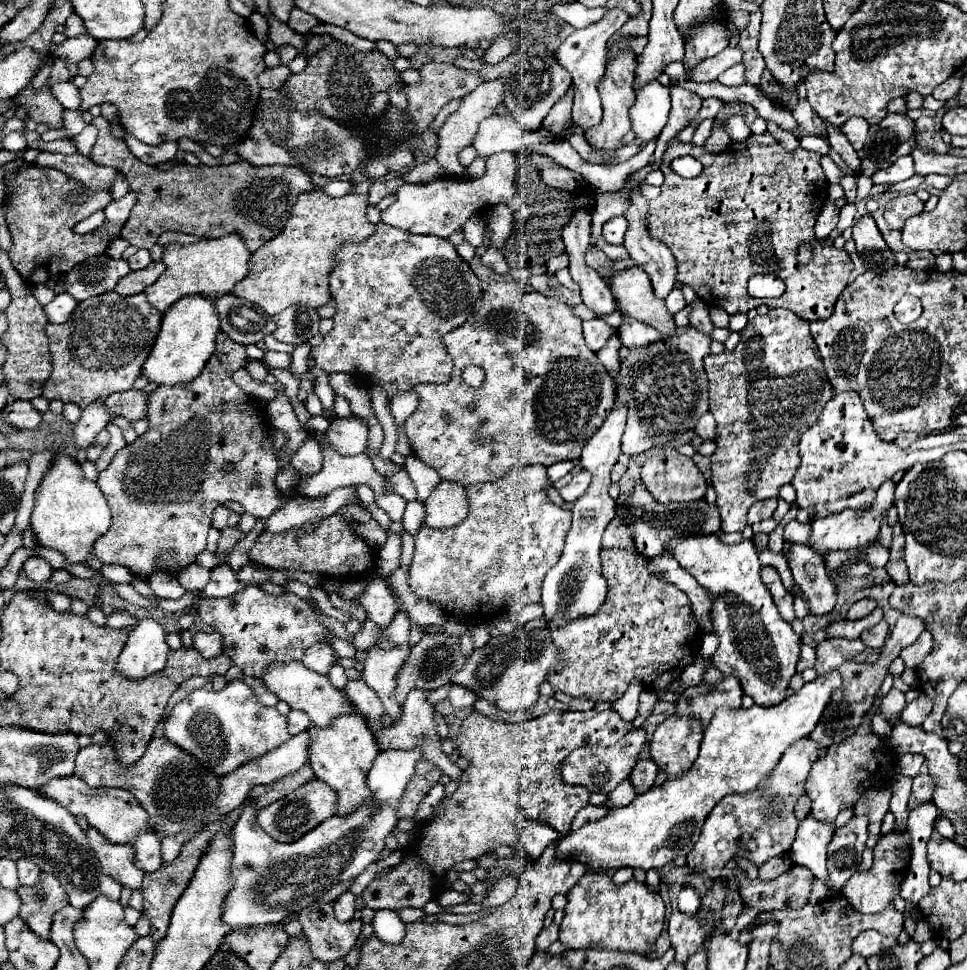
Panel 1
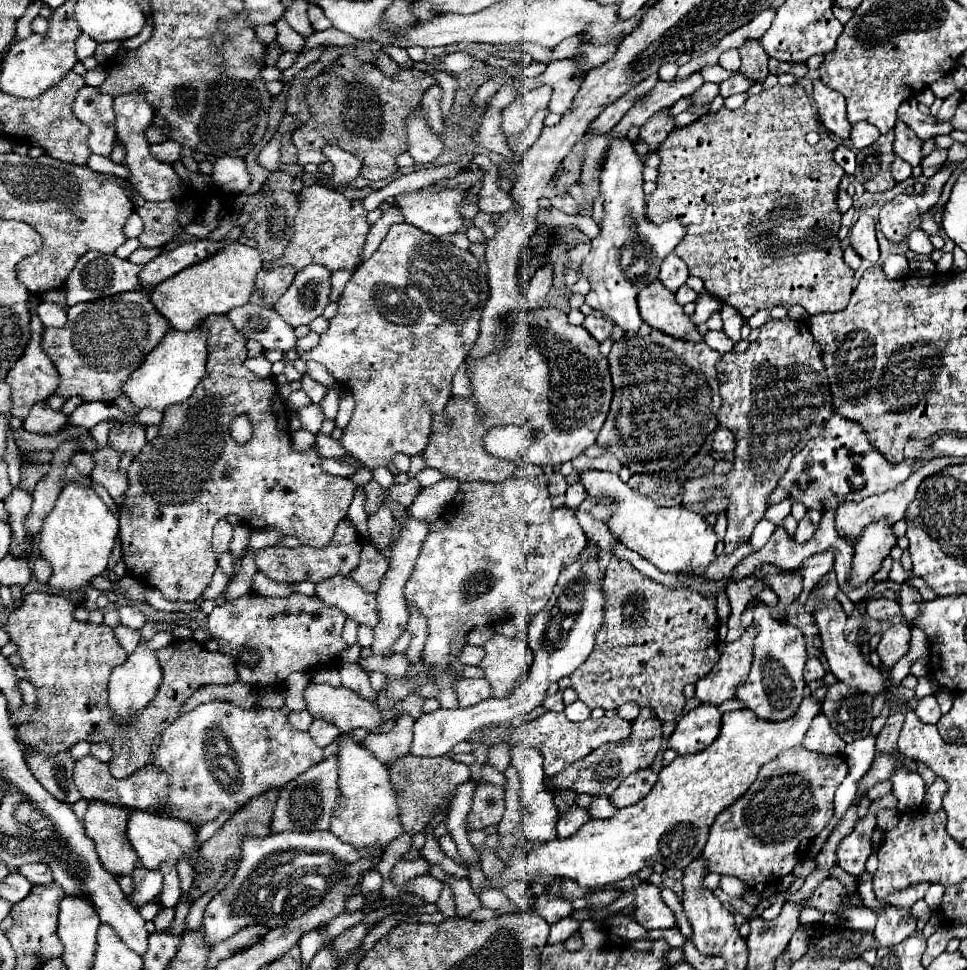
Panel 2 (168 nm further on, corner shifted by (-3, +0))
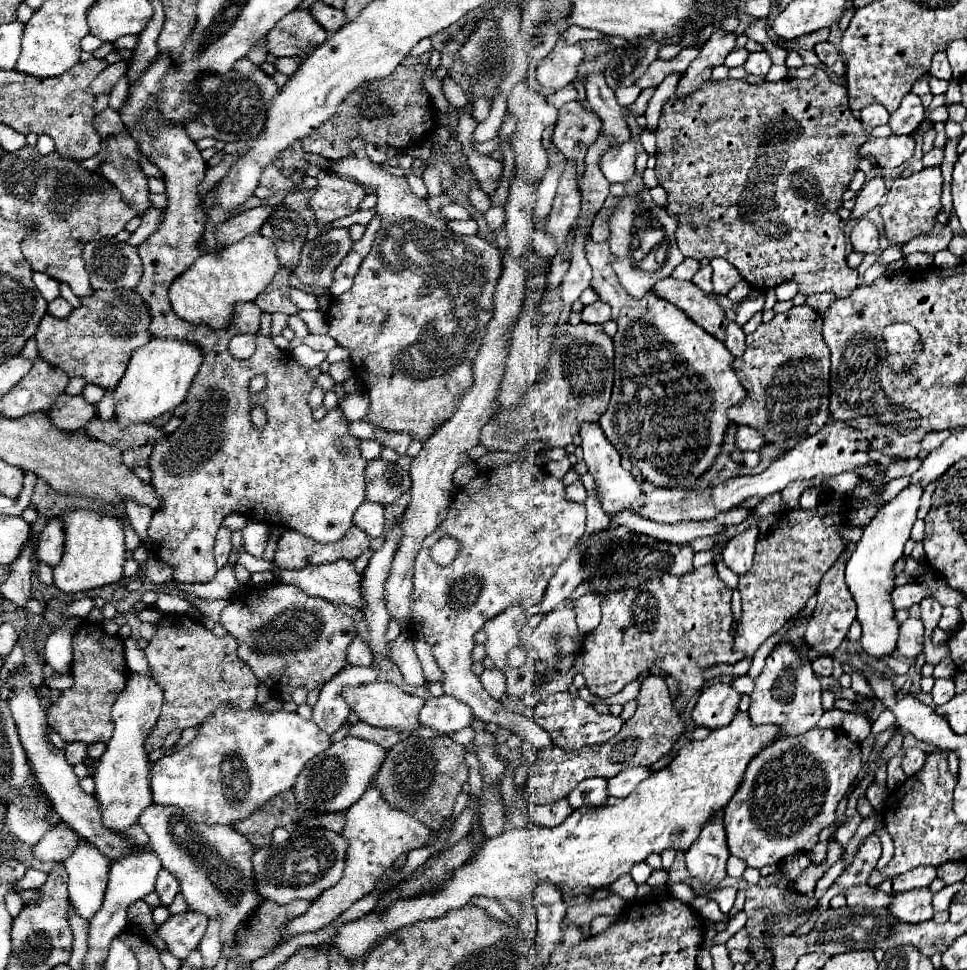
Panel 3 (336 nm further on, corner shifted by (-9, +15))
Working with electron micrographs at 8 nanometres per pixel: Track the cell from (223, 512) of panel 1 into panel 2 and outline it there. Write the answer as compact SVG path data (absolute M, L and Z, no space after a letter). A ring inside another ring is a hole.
M221 519L221 521L215 525L215 531L213 531L213 551L215 551L217 563L219 563L221 555L229 551L231 537L233 537L233 525L231 525L227 519Z

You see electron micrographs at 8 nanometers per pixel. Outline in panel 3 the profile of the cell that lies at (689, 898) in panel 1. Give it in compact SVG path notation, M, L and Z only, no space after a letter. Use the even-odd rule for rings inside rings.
M729 856L729 860L727 860L727 876L741 878L741 874L743 874L745 868L747 868L747 864L743 860L737 860L735 856Z

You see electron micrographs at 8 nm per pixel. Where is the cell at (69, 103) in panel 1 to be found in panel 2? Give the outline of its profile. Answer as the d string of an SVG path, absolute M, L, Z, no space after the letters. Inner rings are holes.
M83 87L73 103L75 117L89 127L89 147L93 153L111 157L115 141L113 97L103 95L99 87Z

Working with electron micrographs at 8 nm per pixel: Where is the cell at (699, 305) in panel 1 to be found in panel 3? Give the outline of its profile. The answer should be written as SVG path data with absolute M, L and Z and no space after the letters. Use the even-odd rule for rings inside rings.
M729 322L723 344L733 356L741 356L741 352L745 352L745 334L737 322Z

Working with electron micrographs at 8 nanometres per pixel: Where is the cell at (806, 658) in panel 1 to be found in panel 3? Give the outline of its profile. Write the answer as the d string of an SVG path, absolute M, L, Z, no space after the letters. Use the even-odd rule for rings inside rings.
M819 656L813 660L813 672L817 676L831 676L833 672L833 660L831 656Z

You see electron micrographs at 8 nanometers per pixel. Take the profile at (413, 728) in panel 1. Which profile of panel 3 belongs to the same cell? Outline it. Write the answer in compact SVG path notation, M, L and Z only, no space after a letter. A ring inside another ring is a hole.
M357 722L351 726L349 730L351 736L361 736L365 740L371 740L375 744L379 744L381 748L393 748L399 742L399 732L393 732L391 728L377 728L377 726L369 726L365 722Z

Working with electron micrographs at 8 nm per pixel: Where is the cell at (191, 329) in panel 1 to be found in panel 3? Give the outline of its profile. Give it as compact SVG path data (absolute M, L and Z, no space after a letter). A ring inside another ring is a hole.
M153 338L131 354L127 370L115 388L115 416L121 426L131 422L151 422L153 418L173 412L191 386L191 380L203 364L203 352L197 344L177 338Z

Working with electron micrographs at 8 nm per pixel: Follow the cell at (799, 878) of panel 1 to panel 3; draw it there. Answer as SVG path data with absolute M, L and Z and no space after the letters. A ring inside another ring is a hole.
M859 884L859 886L851 886L847 890L843 890L845 898L847 898L847 906L867 906L867 908L885 908L889 906L889 894L871 888L867 884Z

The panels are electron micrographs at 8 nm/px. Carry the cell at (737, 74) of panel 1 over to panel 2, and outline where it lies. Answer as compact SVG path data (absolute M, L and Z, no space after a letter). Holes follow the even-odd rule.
M717 63L701 67L701 69L699 69L699 73L703 75L703 79L705 79L705 81L713 81L713 83L723 83L725 79L729 79L729 77L733 75L731 71L723 69L723 67L721 67L721 65L717 65Z

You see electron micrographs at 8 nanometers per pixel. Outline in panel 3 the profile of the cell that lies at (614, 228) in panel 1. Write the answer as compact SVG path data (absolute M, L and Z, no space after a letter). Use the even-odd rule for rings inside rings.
M623 144L621 148L605 152L605 156L599 162L601 172L609 182L623 182L623 174L635 172L635 148L633 144Z

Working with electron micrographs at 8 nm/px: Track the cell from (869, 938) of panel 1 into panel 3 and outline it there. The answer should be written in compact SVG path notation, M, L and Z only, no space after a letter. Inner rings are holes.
M915 888L909 892L897 892L891 896L889 912L893 918L899 922L925 922L933 918L933 908L931 908L931 898L933 894L929 888Z

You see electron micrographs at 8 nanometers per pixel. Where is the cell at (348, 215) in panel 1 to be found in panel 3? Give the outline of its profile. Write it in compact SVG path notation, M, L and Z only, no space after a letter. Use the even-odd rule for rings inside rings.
M323 170L317 176L315 196L309 200L309 208L315 214L317 230L327 234L331 230L331 222L355 214L359 210L361 200L365 198L365 188L357 182L345 180L331 170Z

